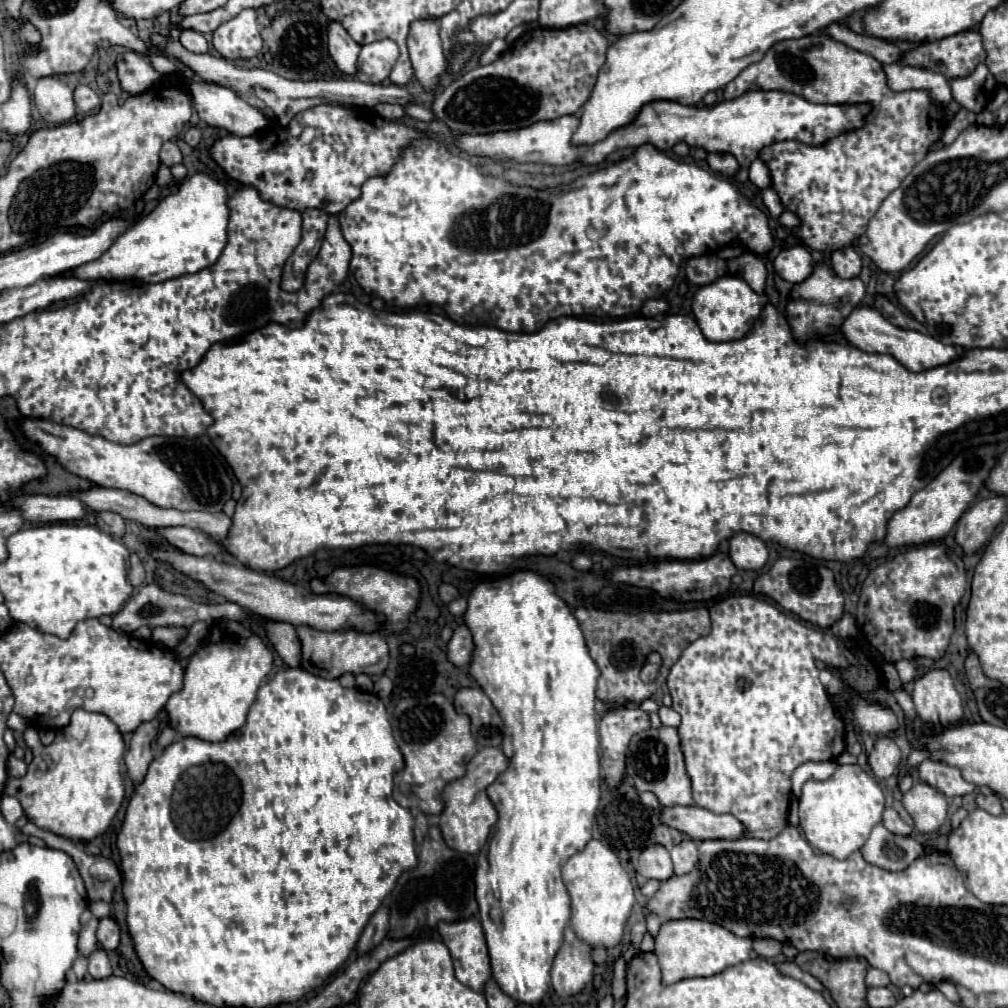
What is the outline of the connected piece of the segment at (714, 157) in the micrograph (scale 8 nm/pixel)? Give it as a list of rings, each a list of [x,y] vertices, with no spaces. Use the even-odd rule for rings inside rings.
[[[708,153],[706,161],[712,171],[718,171],[722,175],[734,175],[738,171],[738,163],[734,155],[728,155],[728,153]]]

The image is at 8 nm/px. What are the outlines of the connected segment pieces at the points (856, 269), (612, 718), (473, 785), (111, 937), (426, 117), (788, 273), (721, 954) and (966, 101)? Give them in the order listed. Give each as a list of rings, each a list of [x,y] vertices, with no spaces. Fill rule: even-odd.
[[[852,247],[834,251],[834,253],[832,253],[832,269],[834,269],[836,275],[842,277],[842,279],[858,277],[858,275],[860,275],[860,269],[862,269],[860,255],[858,255]]]
[[[640,707],[608,709],[600,721],[600,743],[602,743],[602,767],[606,771],[606,785],[616,787],[624,775],[624,755],[628,743],[636,731],[650,727],[648,713]]]
[[[482,747],[468,763],[466,775],[444,789],[446,809],[440,815],[440,829],[448,847],[462,853],[478,853],[486,845],[490,829],[498,821],[498,813],[492,801],[488,799],[486,789],[496,781],[500,773],[506,771],[506,767],[508,767],[508,757],[502,753],[500,747]]]
[[[104,917],[100,919],[100,927],[98,927],[98,945],[104,949],[104,951],[114,951],[120,943],[120,927],[118,923],[112,919],[112,917]]]
[[[408,105],[408,107],[404,107],[404,109],[406,109],[406,113],[408,113],[410,117],[414,117],[414,119],[418,119],[418,121],[426,121],[426,123],[436,121],[434,113],[432,113],[430,109],[422,107],[422,105]]]
[[[800,245],[780,251],[772,265],[774,265],[774,271],[790,283],[800,283],[812,273],[812,257]]]
[[[674,919],[664,921],[660,933],[656,937],[656,957],[662,969],[662,983],[670,985],[688,977],[712,977],[722,973],[724,969],[738,965],[750,957],[752,939],[736,937],[726,927],[702,921],[702,919]],[[750,943],[750,945],[748,945]]]
[[[986,65],[976,67],[976,71],[966,79],[952,79],[950,83],[954,101],[974,113],[980,113],[988,105],[992,91],[996,91],[996,79],[990,75]]]

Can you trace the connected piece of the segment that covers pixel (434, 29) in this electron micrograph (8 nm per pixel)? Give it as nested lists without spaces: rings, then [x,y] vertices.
[[[422,17],[410,23],[408,53],[416,79],[428,91],[434,91],[440,81],[440,75],[444,73],[440,17]]]

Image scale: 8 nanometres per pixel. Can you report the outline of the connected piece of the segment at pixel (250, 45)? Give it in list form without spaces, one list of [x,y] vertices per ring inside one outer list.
[[[244,9],[238,17],[220,25],[214,31],[212,45],[224,59],[230,61],[258,55],[258,51],[262,49],[262,37],[258,31],[256,11]]]

